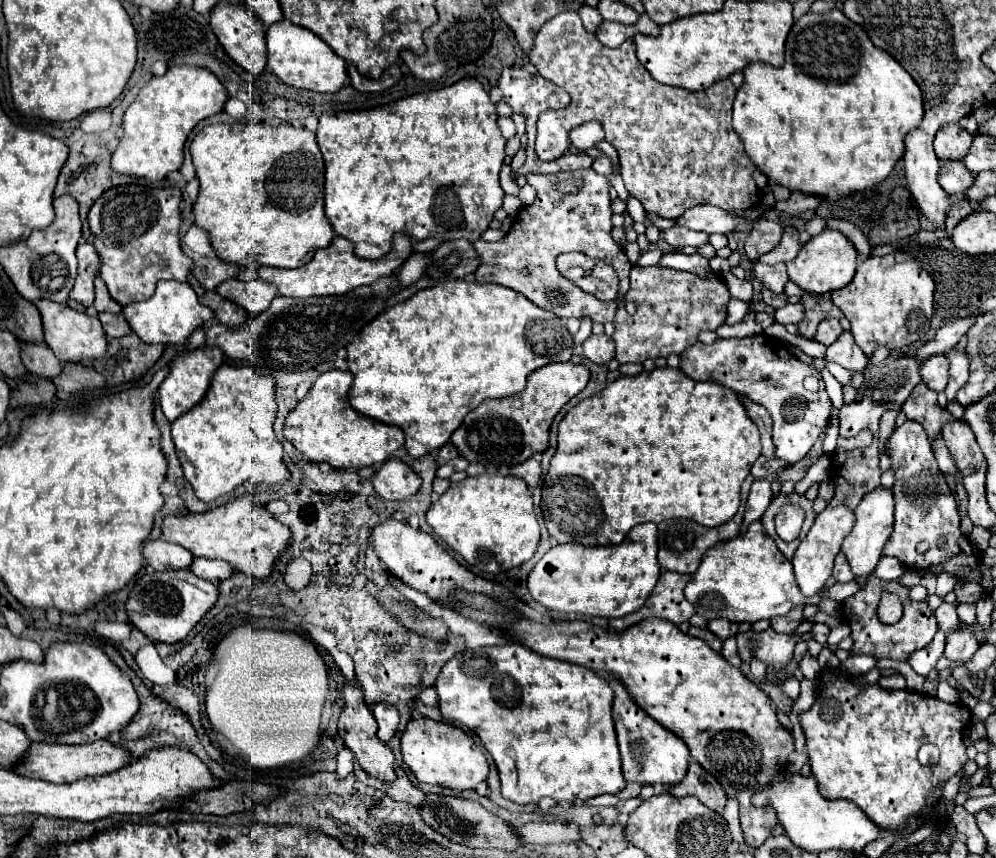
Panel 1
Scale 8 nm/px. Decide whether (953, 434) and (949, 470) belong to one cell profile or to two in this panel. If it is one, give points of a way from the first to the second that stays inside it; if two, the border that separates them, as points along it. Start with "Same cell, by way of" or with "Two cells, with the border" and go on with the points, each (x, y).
Two cells, with the border (940, 434), (943, 436), (944, 442), (946, 443), (946, 446), (948, 447), (950, 454), (952, 454), (954, 460), (956, 461), (959, 472), (958, 477)

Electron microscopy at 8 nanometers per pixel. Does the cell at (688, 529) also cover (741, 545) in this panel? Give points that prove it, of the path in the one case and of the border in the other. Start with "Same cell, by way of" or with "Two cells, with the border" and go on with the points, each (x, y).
Two cells, with the border (691, 575), (700, 567), (704, 554), (712, 546), (724, 540), (730, 540), (730, 538), (736, 537), (741, 533)

